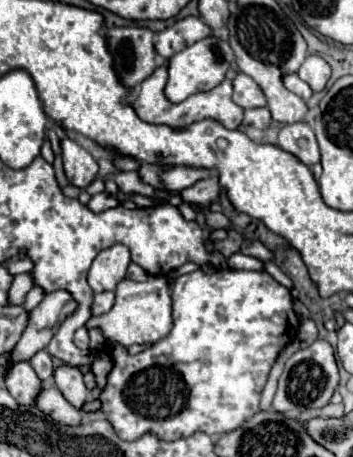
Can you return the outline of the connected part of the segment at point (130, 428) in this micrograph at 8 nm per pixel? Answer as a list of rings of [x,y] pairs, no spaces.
[[[196,270],[176,278],[172,286],[174,326],[170,334],[136,356],[130,356],[122,346],[114,346],[110,350],[114,368],[108,374],[108,386],[100,394],[100,400],[102,412],[108,416],[118,436],[122,440],[136,440],[146,432],[152,432],[162,440],[180,440],[194,432],[218,436],[252,418],[260,410],[260,392],[268,380],[272,362],[290,342],[290,318],[292,330],[298,326],[292,296],[288,292],[290,290],[276,282],[268,272],[216,270],[212,274],[204,274],[202,270]]]

